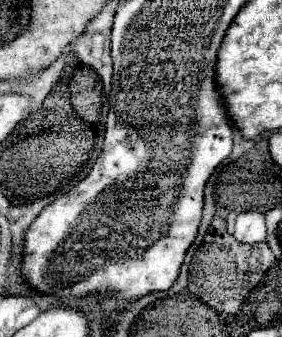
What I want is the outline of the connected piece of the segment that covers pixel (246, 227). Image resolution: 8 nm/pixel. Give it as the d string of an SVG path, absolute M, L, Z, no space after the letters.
M242 212L236 218L234 238L244 244L256 244L266 240L266 224L262 212Z

